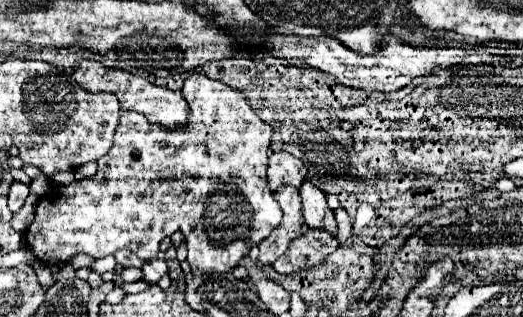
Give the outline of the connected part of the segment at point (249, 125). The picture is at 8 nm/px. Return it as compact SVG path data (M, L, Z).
M190 74L182 94L190 106L188 128L164 130L148 124L138 112L122 110L114 146L98 160L98 172L88 180L72 182L72 186L52 186L46 196L40 198L36 218L26 230L26 240L42 262L68 262L80 252L92 258L104 258L120 248L132 250L142 260L154 260L160 242L180 230L186 236L192 274L230 272L252 246L258 246L258 242L268 238L272 228L282 222L280 204L266 184L266 150L270 146L272 128L254 114L242 92L218 80L210 80L204 74Z

